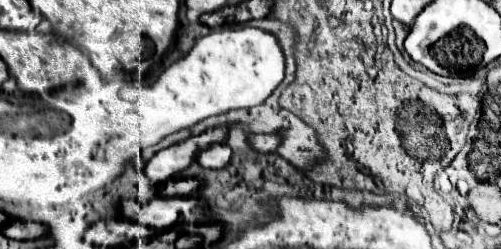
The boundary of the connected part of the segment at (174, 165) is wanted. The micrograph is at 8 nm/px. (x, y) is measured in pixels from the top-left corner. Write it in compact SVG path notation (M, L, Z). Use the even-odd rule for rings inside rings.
M214 128L206 134L200 134L200 136L194 136L194 138L188 138L186 142L178 142L166 150L160 150L158 154L154 154L148 164L146 164L146 176L152 180L152 182L164 182L164 180L170 180L174 178L178 172L186 170L198 150L210 146L210 144L216 144L216 142L224 142L226 138L226 128Z

